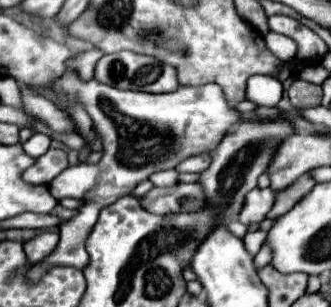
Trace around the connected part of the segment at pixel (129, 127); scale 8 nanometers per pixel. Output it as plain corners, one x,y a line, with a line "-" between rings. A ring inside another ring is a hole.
70,71
54,87
58,89
58,93
54,93
52,89
34,91
50,101
56,101
58,95
68,97
70,105
74,105
74,101
80,99
104,139
106,153
100,159
100,163
68,167
50,183
50,193
58,201
64,197
76,197
84,199
86,205
80,207
80,215
76,215
60,227
60,243
56,251
30,269
32,281
38,281
40,275
44,275
44,271
52,265
70,265
76,269
84,269
88,265
88,253
84,249
86,235
92,231
102,207
114,203
124,195
130,195
132,189
138,183
146,181
152,173
174,169
178,163
192,155
212,151
216,147
216,139
222,139
236,123
242,121
240,111
236,111
226,101
220,85
216,83
202,87
178,87
172,93
154,95
142,91
122,91
98,83
96,79
84,83
76,73

